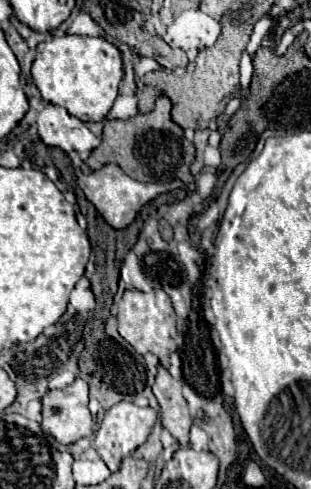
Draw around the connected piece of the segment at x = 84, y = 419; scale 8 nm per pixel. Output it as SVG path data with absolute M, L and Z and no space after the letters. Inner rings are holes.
M76 378L70 386L62 390L50 390L42 398L42 428L52 434L60 444L72 444L84 436L92 436L94 422L88 410L88 384L82 378Z

